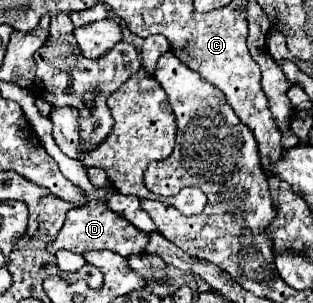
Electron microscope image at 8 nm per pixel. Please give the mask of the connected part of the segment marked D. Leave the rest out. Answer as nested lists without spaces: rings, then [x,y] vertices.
[[[90,200],[86,206],[74,208],[74,210],[68,212],[66,224],[58,232],[56,240],[48,244],[48,250],[52,254],[56,254],[62,248],[66,248],[70,252],[78,252],[78,254],[84,254],[88,250],[112,250],[112,252],[128,258],[132,254],[144,252],[148,240],[150,240],[148,234],[136,230],[130,222],[126,222],[124,218],[120,218],[118,214],[114,214],[108,208],[108,202],[106,200]]]

